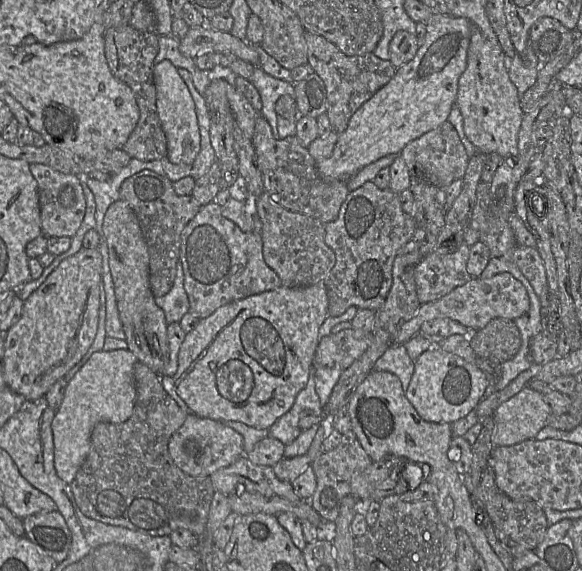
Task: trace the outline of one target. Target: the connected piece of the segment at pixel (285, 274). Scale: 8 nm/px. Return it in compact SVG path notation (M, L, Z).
M265 192L255 200L255 205L256 214L261 221L264 261L279 276L282 286L296 288L325 282L336 263L335 253L325 242L326 224L313 217L284 209Z

